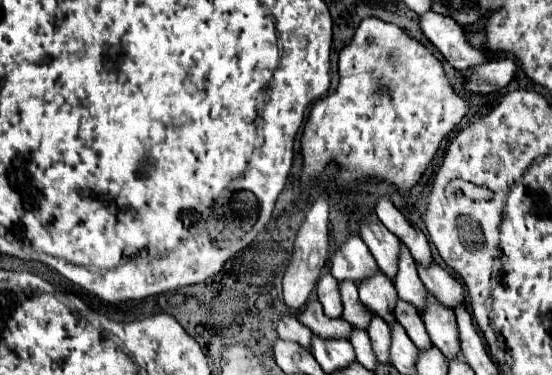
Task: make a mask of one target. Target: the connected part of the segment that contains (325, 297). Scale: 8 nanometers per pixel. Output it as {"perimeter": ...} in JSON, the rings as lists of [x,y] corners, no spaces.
{"perimeter":[[[326,274],[318,280],[316,286],[318,292],[318,300],[324,308],[324,314],[328,318],[340,318],[342,316],[342,300],[340,300],[340,292],[338,292],[338,282],[332,274]]]}

